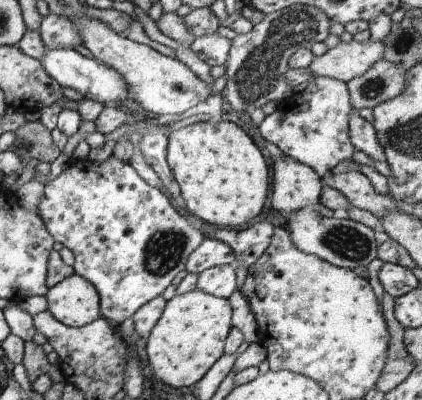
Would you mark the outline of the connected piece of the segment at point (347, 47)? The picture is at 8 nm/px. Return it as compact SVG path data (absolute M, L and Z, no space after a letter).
M369 39L367 42L341 41L325 54L314 57L308 69L314 77L329 77L343 82L350 81L367 72L384 55L383 41Z

